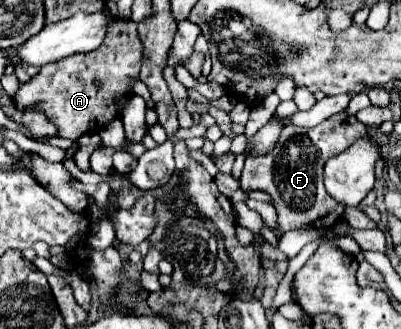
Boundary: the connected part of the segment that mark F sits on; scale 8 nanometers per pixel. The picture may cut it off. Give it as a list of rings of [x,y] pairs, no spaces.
[[[346,113],[332,115],[314,129],[290,127],[282,131],[280,141],[272,153],[246,159],[240,183],[246,191],[260,189],[272,195],[282,233],[290,229],[332,227],[336,219],[342,219],[344,207],[338,201],[332,201],[332,197],[328,197],[328,191],[322,187],[322,169],[330,157],[340,155],[352,145],[352,141],[360,137],[370,137],[368,129],[354,115]]]

